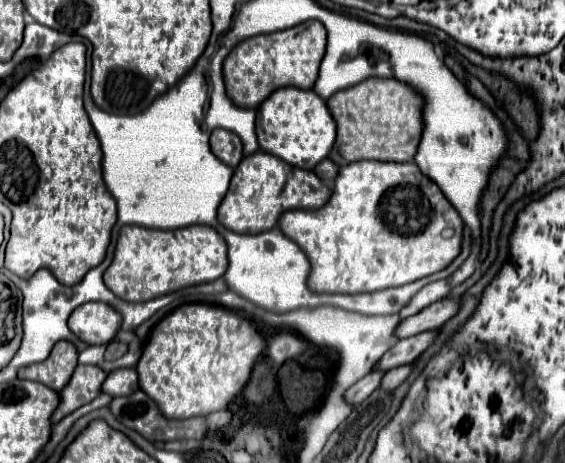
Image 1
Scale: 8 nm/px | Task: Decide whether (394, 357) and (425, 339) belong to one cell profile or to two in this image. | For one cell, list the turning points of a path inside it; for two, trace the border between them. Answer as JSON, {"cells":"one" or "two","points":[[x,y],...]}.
{"cells":"one","points":[[408,357]]}

